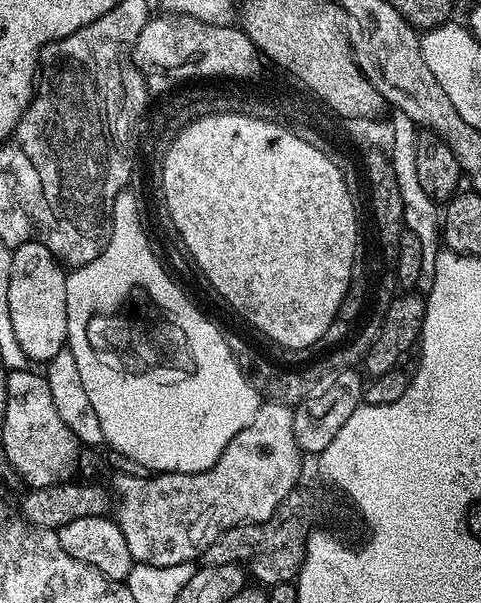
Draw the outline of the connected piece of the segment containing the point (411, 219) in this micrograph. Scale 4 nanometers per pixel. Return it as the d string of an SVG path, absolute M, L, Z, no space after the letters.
M395 112L389 118L390 136L388 158L394 169L396 183L399 184L400 198L403 199L403 219L405 225L412 229L421 244L421 268L418 273L417 292L422 295L433 294L439 288L439 254L440 254L440 205L431 199L420 187L420 178L416 175L416 139L418 129L408 115Z

